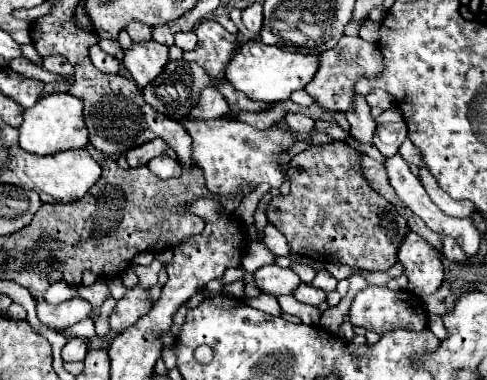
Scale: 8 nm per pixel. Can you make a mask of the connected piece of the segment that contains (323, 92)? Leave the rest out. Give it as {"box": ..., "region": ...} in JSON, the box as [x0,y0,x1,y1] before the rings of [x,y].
{"box":[307,36,383,112],"region":[[[343,36],[339,44],[333,50],[327,50],[321,54],[321,66],[315,74],[313,82],[307,84],[307,92],[327,110],[339,110],[345,112],[351,108],[353,96],[355,96],[355,82],[361,76],[379,76],[383,72],[383,56],[379,54],[379,48],[375,44],[369,44],[361,40],[359,36]]]}

